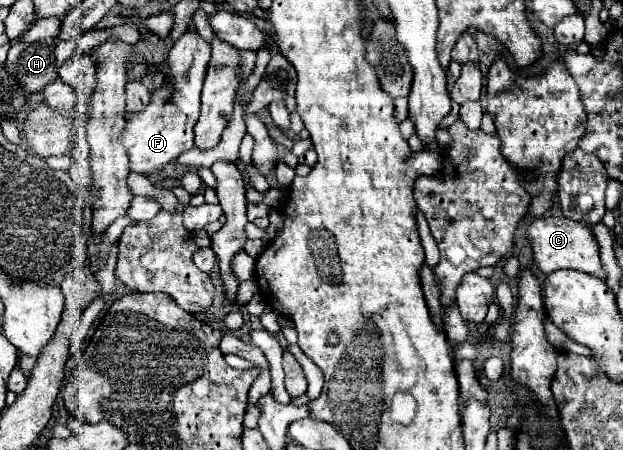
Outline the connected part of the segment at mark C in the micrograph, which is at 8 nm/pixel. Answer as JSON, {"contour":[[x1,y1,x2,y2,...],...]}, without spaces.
{"contour":[[545,216,545,218,535,218,529,224,527,236,533,246,535,264,543,274,569,268,569,270,579,270,605,280,605,270,601,268,601,258,597,252,597,240,593,240,593,232,589,226,567,218,559,218,559,216]]}

